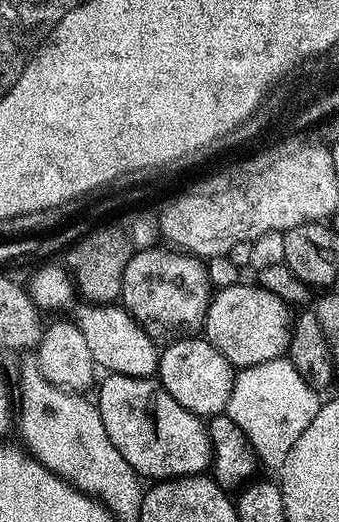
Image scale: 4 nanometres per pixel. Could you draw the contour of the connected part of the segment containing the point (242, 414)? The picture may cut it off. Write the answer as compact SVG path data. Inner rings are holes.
M282 356L236 371L227 413L243 428L251 448L257 453L258 463L262 467L279 468L283 460L287 460L287 452L291 452L295 440L303 436L303 428L307 428L321 410L323 402L317 398L320 398L318 391L299 376L288 357Z

